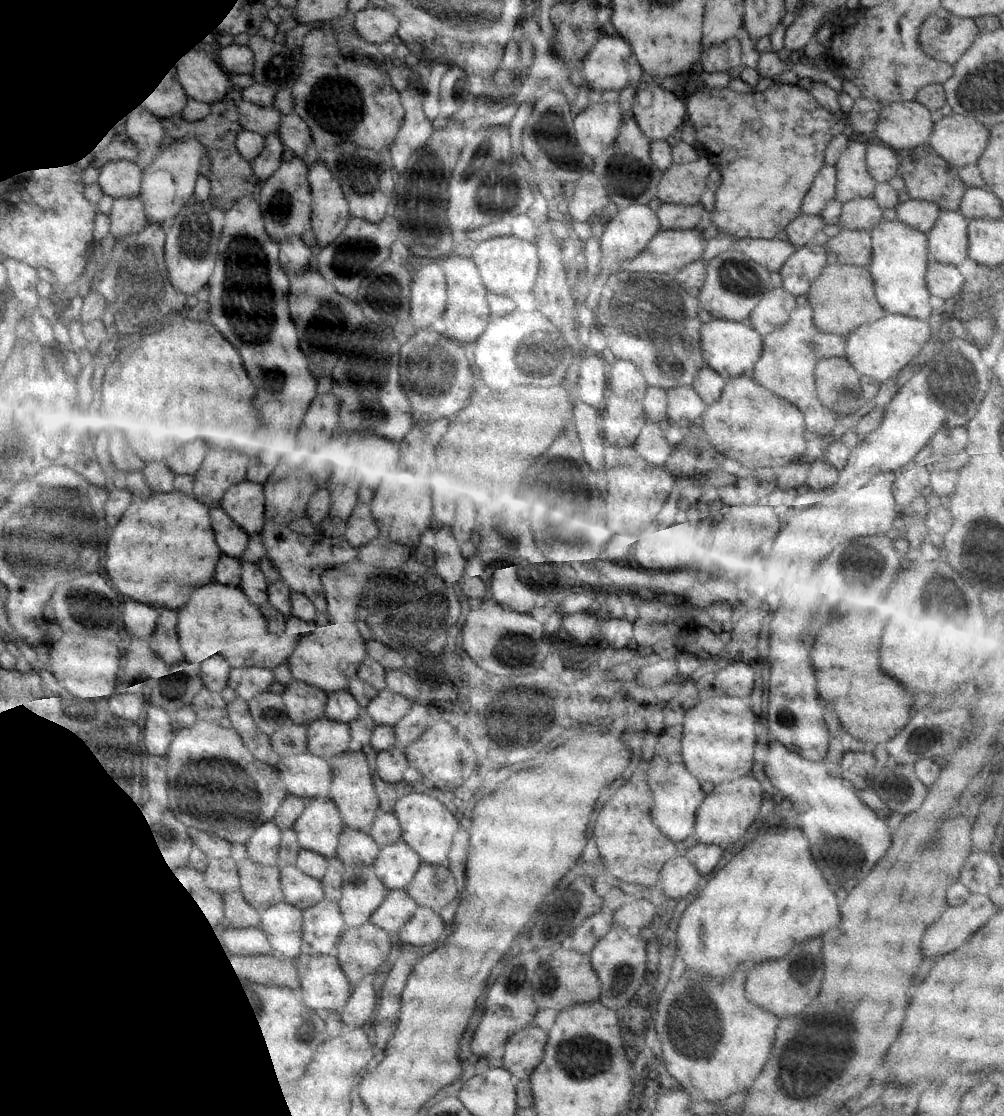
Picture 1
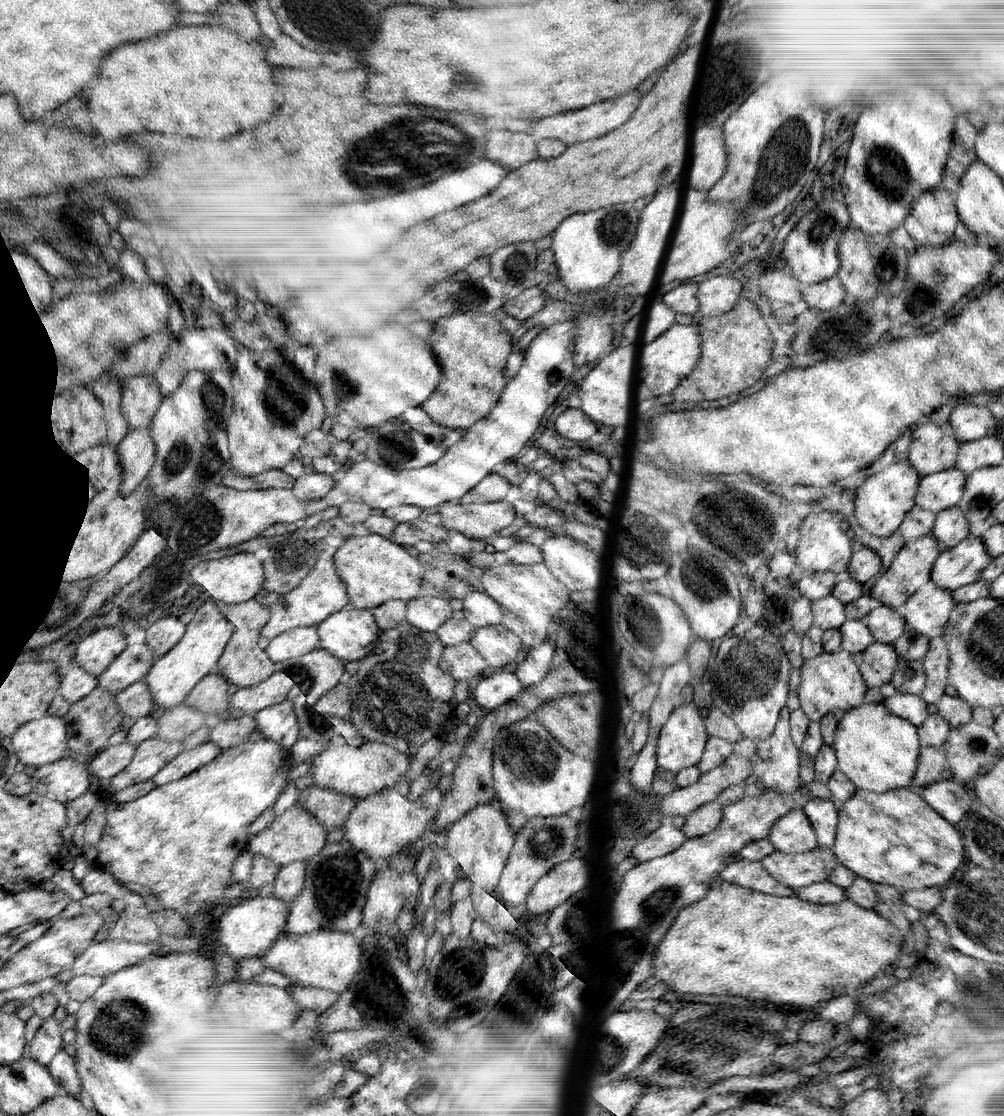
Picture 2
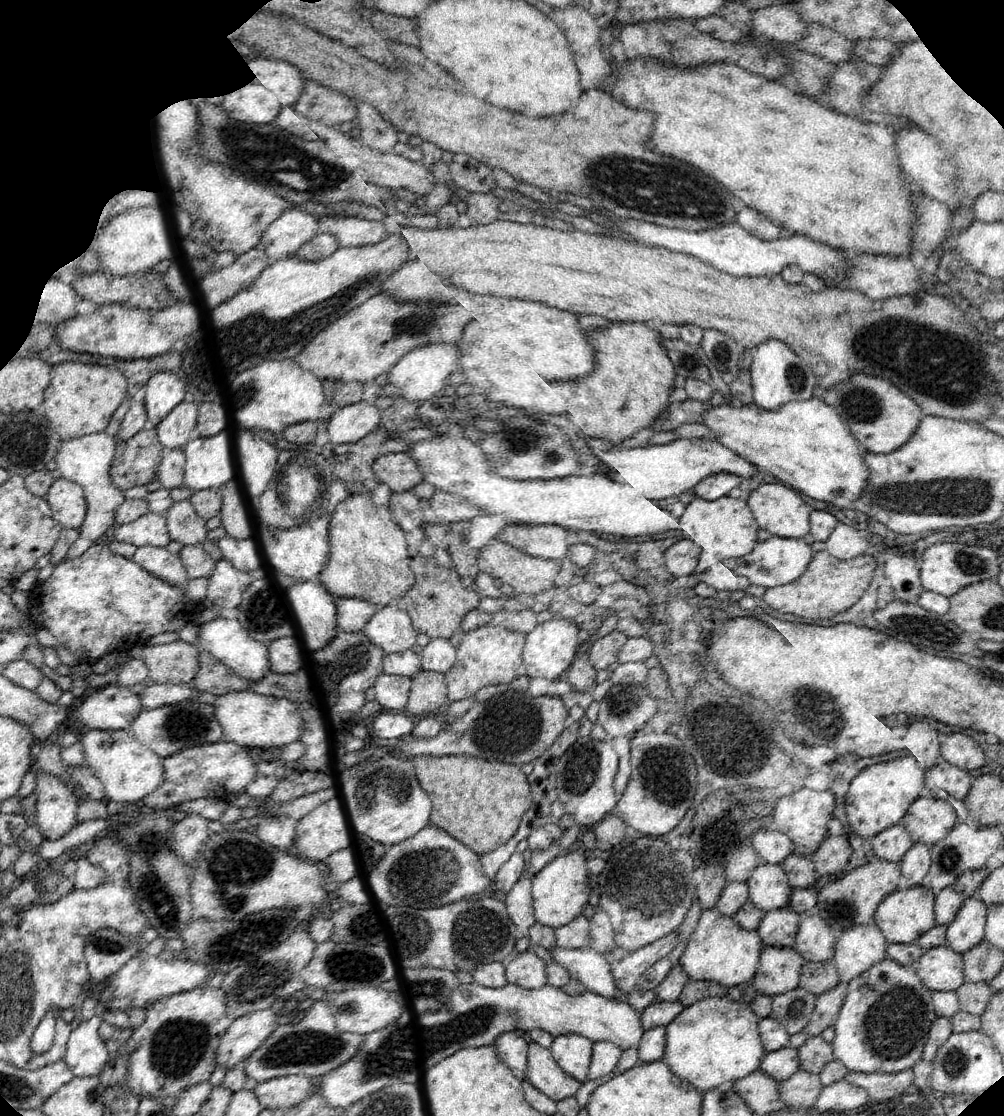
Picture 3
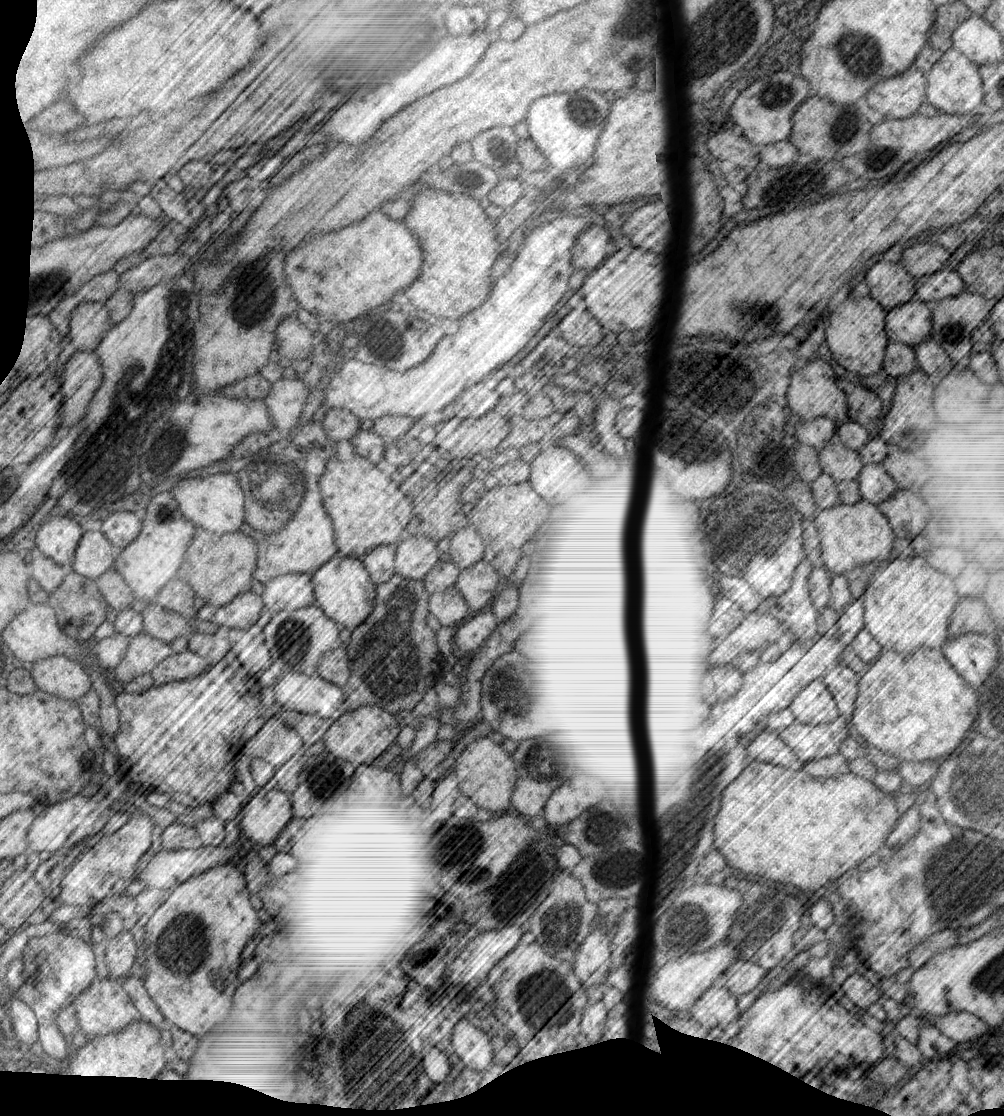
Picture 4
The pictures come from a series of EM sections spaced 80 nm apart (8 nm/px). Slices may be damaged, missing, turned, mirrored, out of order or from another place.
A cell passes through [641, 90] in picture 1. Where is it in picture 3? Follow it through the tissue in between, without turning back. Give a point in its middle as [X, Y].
[112, 707]

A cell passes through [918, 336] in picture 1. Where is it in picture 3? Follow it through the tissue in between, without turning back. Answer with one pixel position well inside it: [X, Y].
[252, 465]

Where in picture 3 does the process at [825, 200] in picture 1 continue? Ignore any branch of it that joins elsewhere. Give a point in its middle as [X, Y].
[165, 567]

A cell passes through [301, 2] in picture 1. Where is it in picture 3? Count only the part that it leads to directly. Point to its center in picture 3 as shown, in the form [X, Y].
[78, 1106]

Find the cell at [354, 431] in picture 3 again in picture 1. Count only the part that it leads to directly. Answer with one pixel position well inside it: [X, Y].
[907, 485]

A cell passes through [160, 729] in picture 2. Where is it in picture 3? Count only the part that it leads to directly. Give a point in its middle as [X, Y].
[185, 527]

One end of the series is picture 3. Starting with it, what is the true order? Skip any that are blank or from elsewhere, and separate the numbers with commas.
3, 4, 2, 1

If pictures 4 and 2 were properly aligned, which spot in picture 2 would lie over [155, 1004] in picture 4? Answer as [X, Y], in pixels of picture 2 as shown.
[79, 1087]

